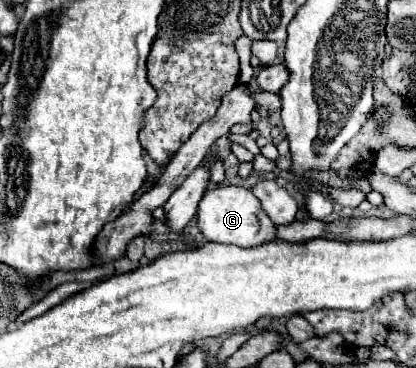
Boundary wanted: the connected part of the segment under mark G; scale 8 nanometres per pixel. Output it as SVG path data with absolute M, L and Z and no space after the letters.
M220 183L216 187L208 187L208 191L204 191L202 195L202 201L198 203L198 229L206 241L232 243L238 247L254 247L272 241L276 225L262 211L258 199L252 195L250 189Z

